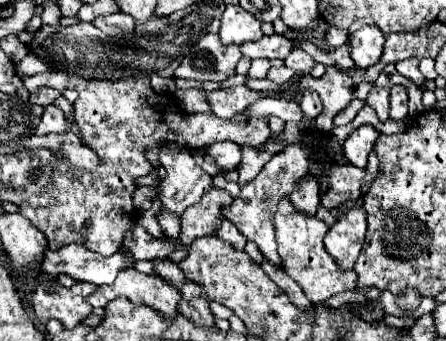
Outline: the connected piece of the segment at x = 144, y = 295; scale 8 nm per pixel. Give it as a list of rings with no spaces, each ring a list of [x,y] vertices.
[[[136,268],[122,270],[112,286],[98,286],[98,290],[88,296],[88,302],[94,308],[104,308],[116,296],[126,296],[134,304],[150,306],[170,320],[180,314],[178,302],[182,298],[182,292],[160,276],[148,276],[138,272]]]

